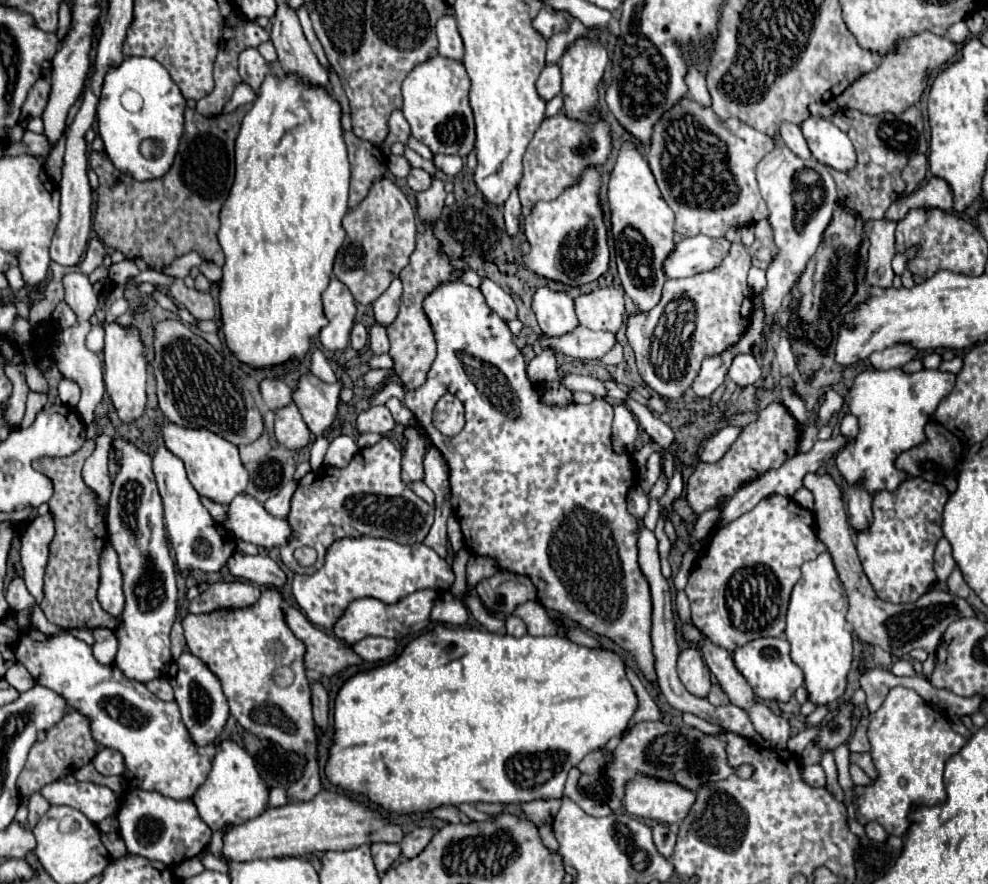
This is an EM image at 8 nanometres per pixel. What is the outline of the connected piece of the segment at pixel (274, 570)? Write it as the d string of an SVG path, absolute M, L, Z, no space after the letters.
M235 554L229 558L227 562L229 570L233 576L245 578L257 586L265 586L265 588L283 588L287 582L285 572L279 568L279 564L275 560L271 560L269 556L247 556L247 554Z

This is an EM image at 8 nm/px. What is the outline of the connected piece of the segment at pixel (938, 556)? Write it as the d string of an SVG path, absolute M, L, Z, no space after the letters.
M941 538L935 548L935 572L937 572L937 588L945 590L945 580L953 572L955 560L951 556L951 544L947 538Z

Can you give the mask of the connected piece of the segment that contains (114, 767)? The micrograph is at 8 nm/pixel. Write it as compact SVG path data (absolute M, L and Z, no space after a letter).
M101 748L97 752L97 756L93 758L93 764L97 768L99 774L103 776L111 776L111 774L123 774L125 772L125 762L121 752L113 750L113 748Z

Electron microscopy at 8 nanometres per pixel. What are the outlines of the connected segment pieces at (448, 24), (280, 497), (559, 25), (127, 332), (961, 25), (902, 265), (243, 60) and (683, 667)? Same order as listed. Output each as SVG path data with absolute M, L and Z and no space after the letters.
M443 16L437 22L437 38L439 38L439 54L451 60L463 60L463 42L457 30L457 22L453 16Z
M295 480L285 484L277 496L273 496L265 502L265 510L275 518L285 518L289 514L289 504L291 504L291 496L293 496L295 488L297 488Z
M545 4L537 18L533 20L533 28L537 32L541 32L545 38L549 38L551 34L557 32L567 32L569 30L569 22L571 22L571 14L565 10L555 10L549 4Z
M111 322L105 328L105 348L103 348L103 380L105 390L117 408L117 414L123 422L133 422L145 412L147 394L145 394L145 382L147 382L147 362L143 356L143 344L141 344L141 332L133 324L117 324Z
M957 22L957 24L953 24L953 26L947 30L945 38L949 38L949 40L955 42L955 44L965 42L965 40L969 38L969 28L967 28L967 24L965 24L965 22Z
M915 248L907 250L905 254L897 254L897 256L893 258L893 272L895 272L897 276L901 276L901 274L903 274L903 270L907 268L907 260L909 260L911 256L915 256Z
M245 48L239 56L239 76L243 78L243 82L257 90L261 86L261 80L265 78L265 72L271 72L271 68L257 52L257 48Z
M685 648L679 652L677 672L679 672L679 680L691 694L701 696L701 698L709 694L711 672L707 664L703 662L701 652L697 648Z

